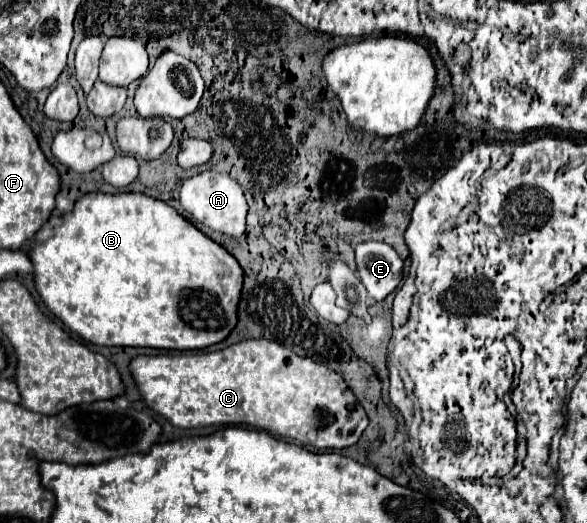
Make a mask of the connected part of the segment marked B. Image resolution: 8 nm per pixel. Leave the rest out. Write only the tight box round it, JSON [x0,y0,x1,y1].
[32,193,242,351]

